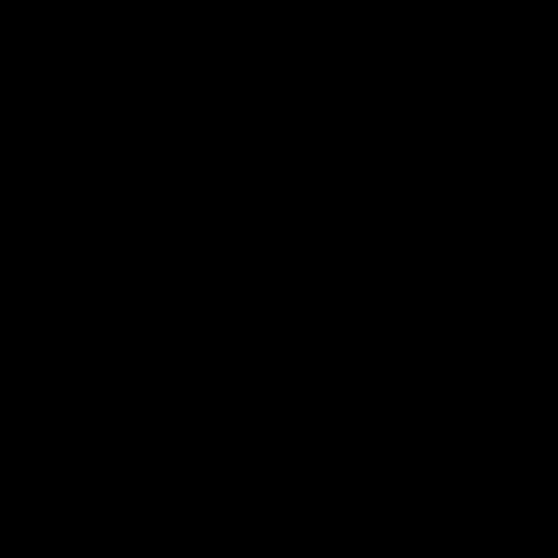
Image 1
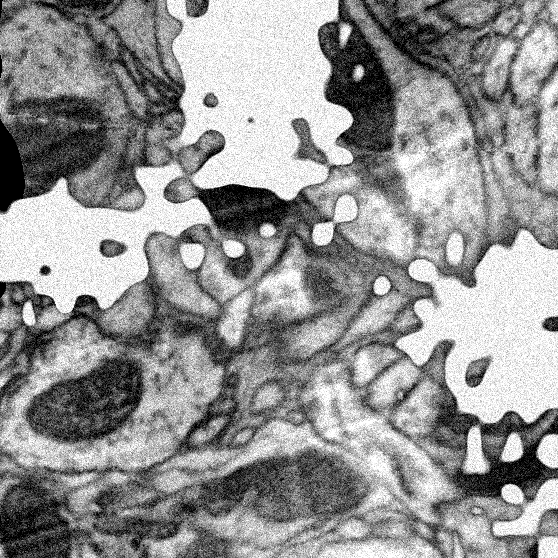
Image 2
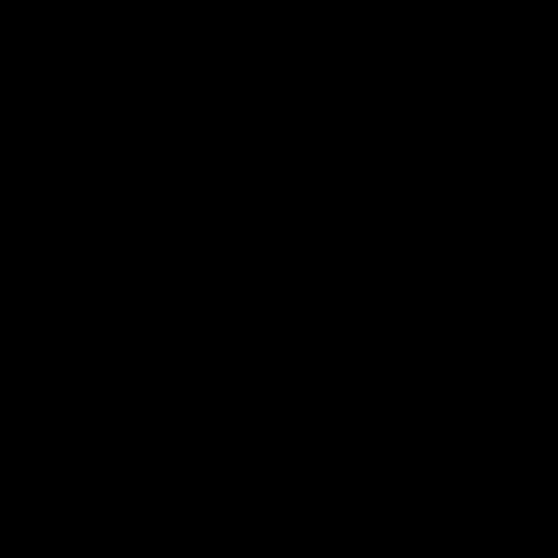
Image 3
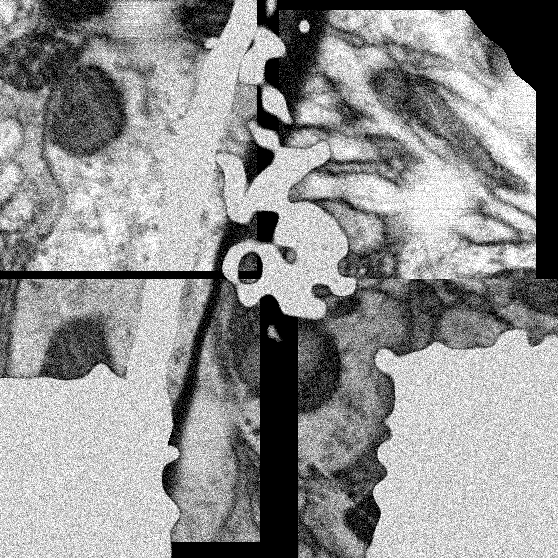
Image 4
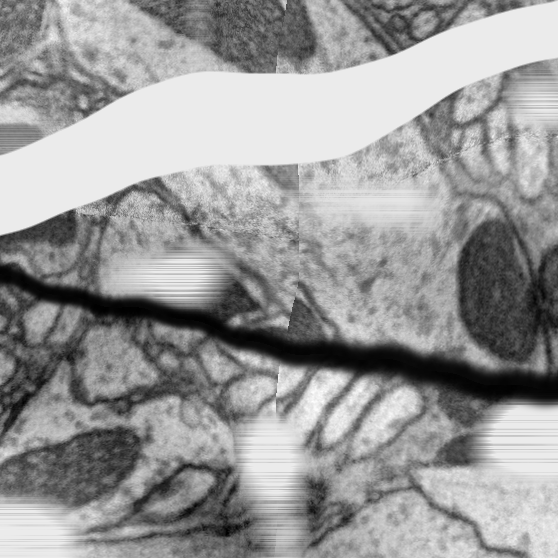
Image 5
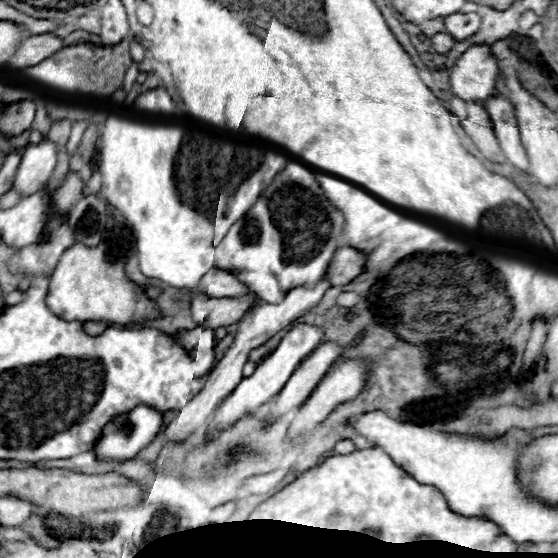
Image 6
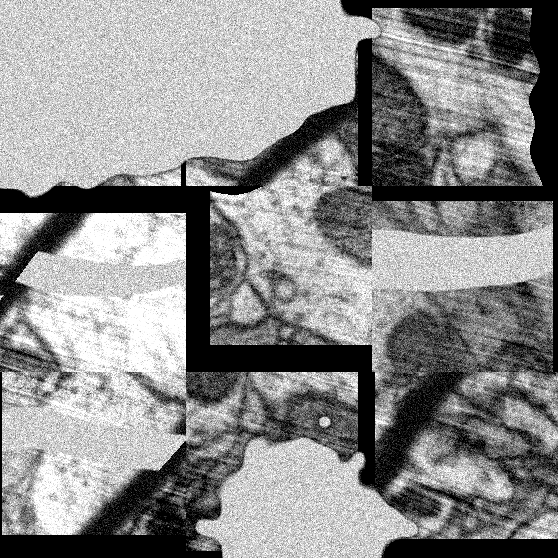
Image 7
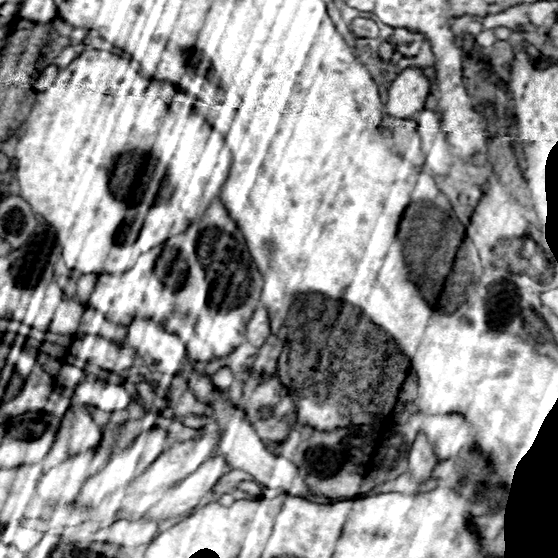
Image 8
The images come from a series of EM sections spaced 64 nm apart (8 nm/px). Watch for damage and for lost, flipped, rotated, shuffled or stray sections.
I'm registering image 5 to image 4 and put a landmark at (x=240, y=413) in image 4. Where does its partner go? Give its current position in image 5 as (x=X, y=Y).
(x=172, y=220)

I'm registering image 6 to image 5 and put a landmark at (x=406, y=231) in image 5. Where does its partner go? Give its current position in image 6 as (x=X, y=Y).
(x=406, y=150)

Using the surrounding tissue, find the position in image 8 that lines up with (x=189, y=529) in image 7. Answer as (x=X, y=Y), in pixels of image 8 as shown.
(x=186, y=431)

